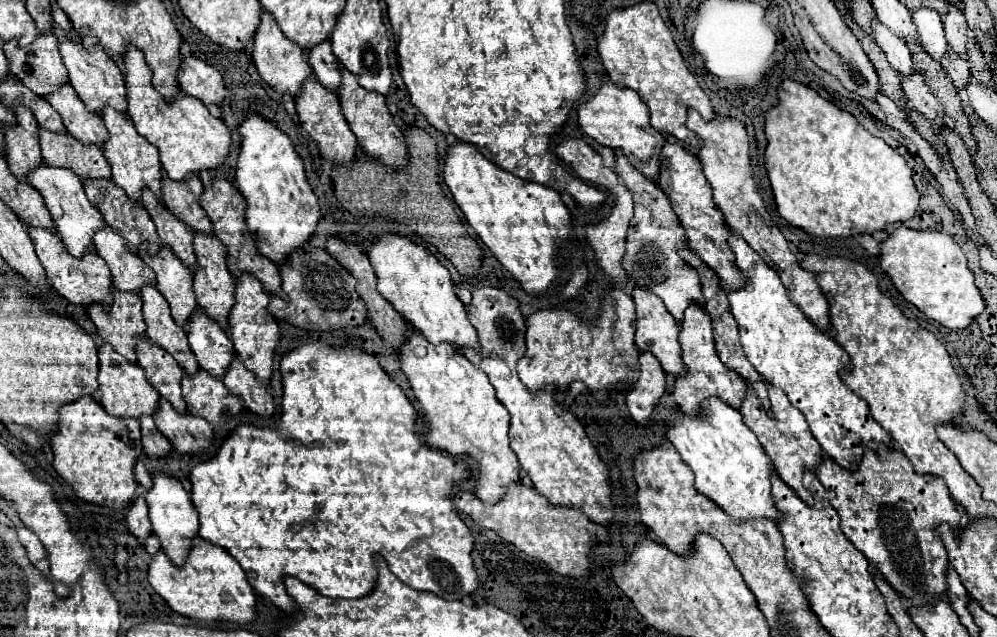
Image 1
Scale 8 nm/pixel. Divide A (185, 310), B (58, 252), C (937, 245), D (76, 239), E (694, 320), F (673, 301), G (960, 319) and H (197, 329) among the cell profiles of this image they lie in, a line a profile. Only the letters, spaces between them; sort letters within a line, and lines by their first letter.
A
B
C G
D
E
F
H

